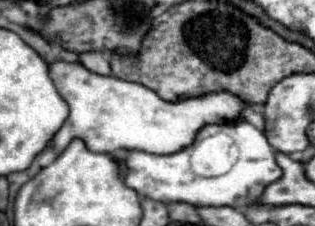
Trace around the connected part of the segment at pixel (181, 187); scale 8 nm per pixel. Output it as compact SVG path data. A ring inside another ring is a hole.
M246 120L234 124L208 124L198 132L192 146L176 154L158 156L132 150L126 156L126 166L126 184L142 198L150 196L164 204L188 202L192 206L232 206L238 210L256 204L266 186L282 178L276 152L268 146L266 136ZM204 168L228 168L228 172L210 176Z

